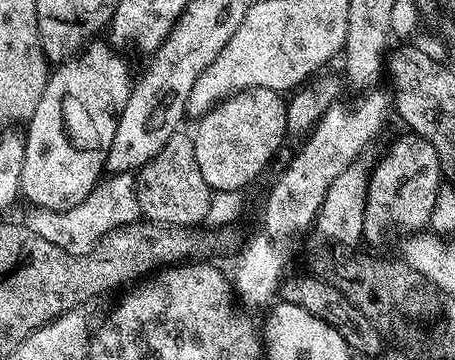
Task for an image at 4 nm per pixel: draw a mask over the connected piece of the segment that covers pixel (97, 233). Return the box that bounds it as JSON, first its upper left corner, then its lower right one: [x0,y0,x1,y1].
[31,172,141,256]

